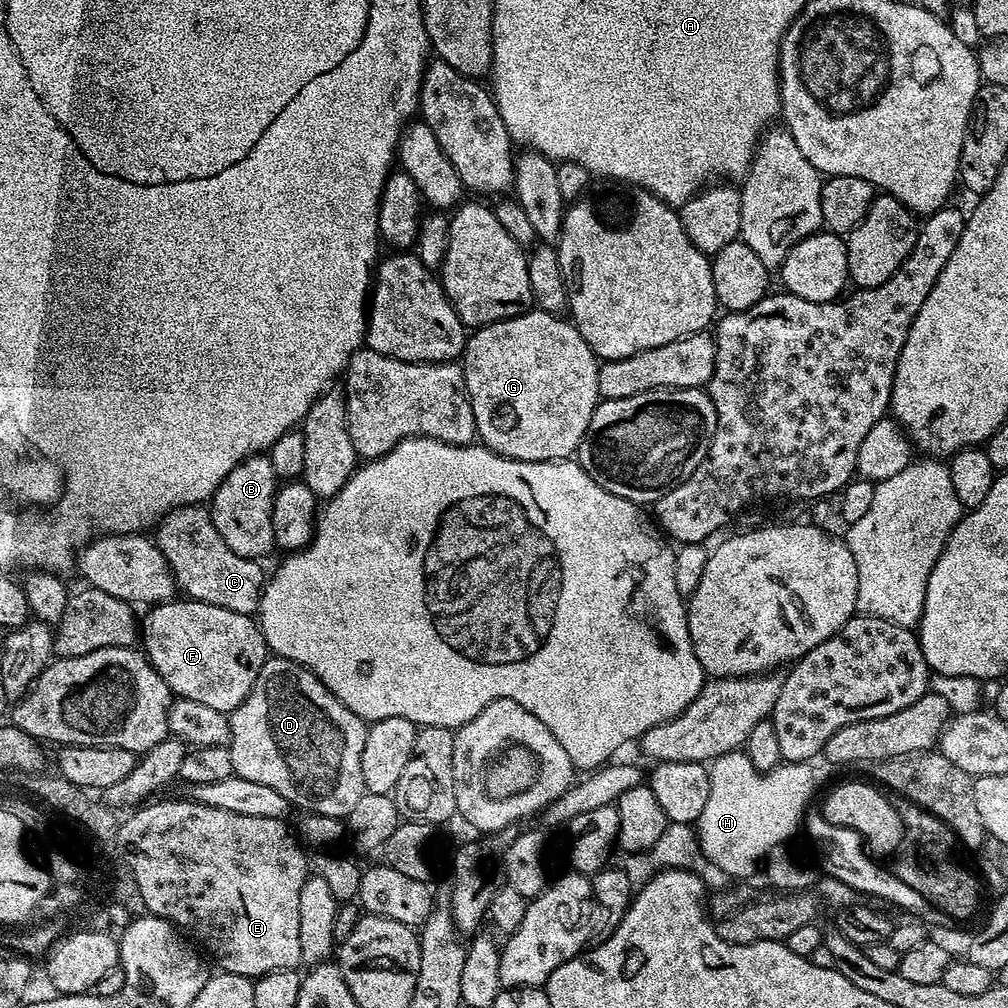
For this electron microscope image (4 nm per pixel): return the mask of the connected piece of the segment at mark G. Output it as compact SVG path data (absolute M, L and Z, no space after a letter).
M529 310L521 316L515 316L509 320L499 320L493 324L486 324L475 329L464 341L462 367L466 378L466 386L468 387L468 396L472 400L476 435L479 443L483 447L489 448L490 451L511 460L546 464L569 459L579 449L582 438L590 426L590 418L602 399L598 390L598 370L600 369L598 358L590 350L590 346L582 338L582 334L576 329L576 325L565 319L563 315L552 316L549 312Z

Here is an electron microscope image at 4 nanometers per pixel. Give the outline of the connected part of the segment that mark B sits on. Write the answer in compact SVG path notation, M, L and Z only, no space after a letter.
M268 454L247 456L226 476L222 486L218 486L210 501L212 521L236 554L260 560L268 551L273 551L276 539L272 511L277 487L278 477Z

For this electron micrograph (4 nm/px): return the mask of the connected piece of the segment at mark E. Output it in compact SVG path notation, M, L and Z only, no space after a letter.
M191 798L164 799L137 807L123 817L120 825L120 843L123 851L128 851L126 863L137 878L147 911L169 920L185 933L193 932L223 971L259 978L271 972L299 969L302 946L298 946L298 898L302 898L302 886L310 875L309 853L293 833L293 837L288 833L287 823L230 814L230 810L218 810Z

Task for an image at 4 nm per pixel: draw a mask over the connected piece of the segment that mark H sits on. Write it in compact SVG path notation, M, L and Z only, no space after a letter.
M740 750L711 761L710 798L706 798L706 807L698 821L700 849L706 858L726 870L729 878L750 879L768 851L791 841L796 827L799 824L801 827L809 811L808 803L816 792L816 772L811 767L808 762L784 762L769 772L760 772Z

